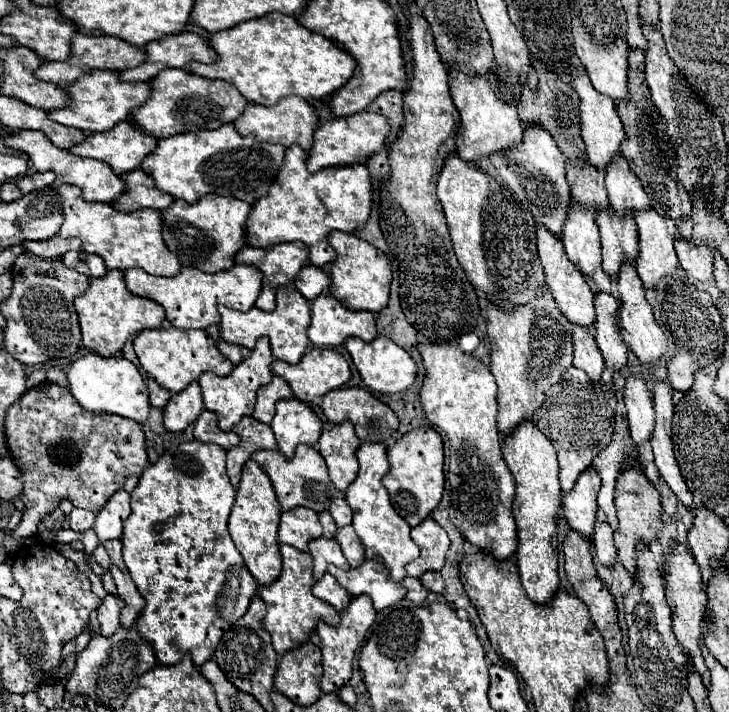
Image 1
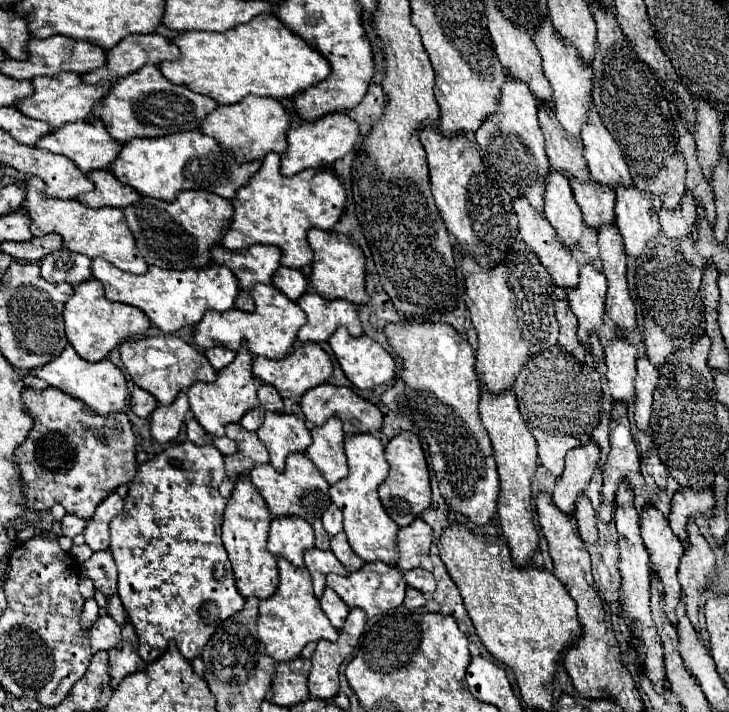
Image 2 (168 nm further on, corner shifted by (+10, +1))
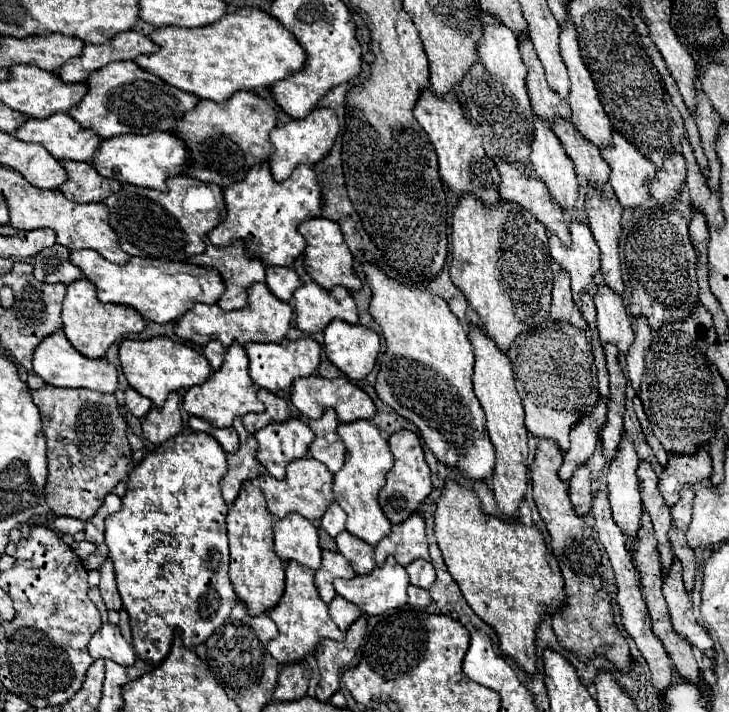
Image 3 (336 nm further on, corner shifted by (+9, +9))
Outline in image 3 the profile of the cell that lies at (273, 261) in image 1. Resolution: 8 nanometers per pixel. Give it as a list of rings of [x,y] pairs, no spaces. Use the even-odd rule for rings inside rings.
[[[237,240],[231,246],[217,248],[207,242],[207,250],[203,254],[187,258],[191,264],[215,266],[221,272],[227,290],[217,304],[223,310],[247,306],[247,288],[255,282],[265,282],[265,264],[259,258],[249,258],[243,244],[245,242]]]

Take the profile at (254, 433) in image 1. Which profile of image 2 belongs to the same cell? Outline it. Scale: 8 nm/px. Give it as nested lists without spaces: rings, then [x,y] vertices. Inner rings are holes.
[[[240,424],[226,426],[226,436],[238,444],[238,452],[224,458],[228,480],[220,482],[220,494],[224,498],[230,498],[236,478],[240,474],[248,474],[258,464],[268,464],[268,450],[254,432],[246,432]]]

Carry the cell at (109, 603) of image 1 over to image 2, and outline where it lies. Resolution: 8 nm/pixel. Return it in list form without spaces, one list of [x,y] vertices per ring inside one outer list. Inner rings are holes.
[[[100,616],[92,628],[90,628],[90,644],[92,644],[92,654],[100,652],[100,650],[110,650],[110,648],[118,648],[122,642],[120,638],[120,626],[116,624],[116,620],[112,616]]]

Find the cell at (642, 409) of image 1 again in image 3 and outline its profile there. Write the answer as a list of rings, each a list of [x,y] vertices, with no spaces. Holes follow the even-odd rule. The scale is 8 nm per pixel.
[[[607,286],[599,288],[595,294],[595,306],[597,306],[597,328],[599,328],[599,340],[601,344],[613,344],[619,354],[627,354],[631,342],[635,340],[627,310],[623,306],[623,300],[617,298],[617,294],[611,294]]]

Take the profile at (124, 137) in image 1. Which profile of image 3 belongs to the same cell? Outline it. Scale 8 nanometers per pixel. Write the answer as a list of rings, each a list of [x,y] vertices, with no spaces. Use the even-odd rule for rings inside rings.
[[[53,114],[51,118],[29,118],[15,136],[23,142],[43,144],[57,160],[85,160],[91,162],[103,138],[93,130],[83,128],[67,114]]]

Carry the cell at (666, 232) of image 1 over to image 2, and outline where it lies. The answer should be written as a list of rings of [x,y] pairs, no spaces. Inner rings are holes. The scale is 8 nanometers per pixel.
[[[634,186],[616,188],[616,226],[624,236],[626,254],[640,258],[646,252],[646,242],[662,228],[656,210],[662,206],[654,194],[642,194]]]

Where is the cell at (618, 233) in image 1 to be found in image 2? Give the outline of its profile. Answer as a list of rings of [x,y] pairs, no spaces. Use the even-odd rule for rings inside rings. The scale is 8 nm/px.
[[[570,178],[570,186],[574,192],[574,198],[578,206],[582,208],[584,220],[590,228],[598,228],[602,224],[612,224],[616,214],[614,214],[614,200],[616,194],[612,188],[602,186],[600,182],[576,182],[576,178]]]

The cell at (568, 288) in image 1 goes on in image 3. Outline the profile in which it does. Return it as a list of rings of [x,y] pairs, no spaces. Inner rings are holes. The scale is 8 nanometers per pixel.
[[[501,160],[497,162],[497,168],[501,174],[501,198],[519,204],[527,212],[531,212],[537,222],[541,222],[549,232],[553,232],[565,246],[571,244],[571,234],[563,222],[563,212],[559,210],[559,204],[553,202],[551,194],[547,194],[543,182],[539,182],[539,178],[531,176],[523,168],[515,168]]]

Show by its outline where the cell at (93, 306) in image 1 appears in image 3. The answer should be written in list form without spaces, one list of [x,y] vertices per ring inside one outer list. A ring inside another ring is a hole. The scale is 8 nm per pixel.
[[[87,278],[75,280],[73,284],[67,286],[61,318],[65,324],[63,330],[67,340],[71,340],[73,348],[87,358],[103,358],[117,338],[127,334],[139,334],[145,330],[145,320],[143,316],[139,316],[139,312],[135,312],[135,308],[123,304],[103,304],[97,298],[95,284],[89,282]]]

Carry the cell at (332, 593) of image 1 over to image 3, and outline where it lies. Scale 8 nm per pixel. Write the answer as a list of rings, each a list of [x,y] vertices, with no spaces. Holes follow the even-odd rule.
[[[335,596],[329,604],[329,616],[343,632],[359,618],[359,614],[361,614],[361,610],[357,606],[351,606],[351,602],[347,602],[345,598],[339,598],[339,596]]]

